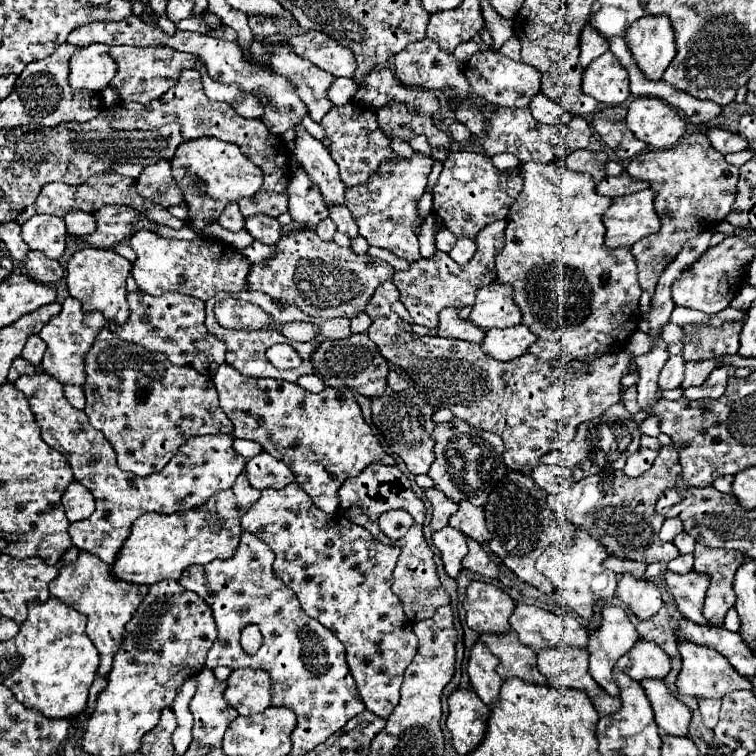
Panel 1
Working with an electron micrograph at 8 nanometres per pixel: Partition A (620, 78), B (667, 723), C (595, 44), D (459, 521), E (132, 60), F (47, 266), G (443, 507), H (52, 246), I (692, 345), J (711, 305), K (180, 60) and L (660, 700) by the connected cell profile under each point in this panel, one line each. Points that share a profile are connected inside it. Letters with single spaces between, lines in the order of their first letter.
A
B L
C
D
E K
F
G
H
I
J

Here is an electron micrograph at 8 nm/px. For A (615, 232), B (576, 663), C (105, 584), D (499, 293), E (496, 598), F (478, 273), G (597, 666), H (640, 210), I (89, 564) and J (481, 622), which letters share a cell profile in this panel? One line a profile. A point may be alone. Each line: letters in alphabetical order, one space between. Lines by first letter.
A H
B
C I
D
E J
F
G

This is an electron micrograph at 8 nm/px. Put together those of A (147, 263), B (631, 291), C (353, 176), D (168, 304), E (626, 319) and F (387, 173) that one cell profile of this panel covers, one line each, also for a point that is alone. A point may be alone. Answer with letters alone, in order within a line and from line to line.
A
B E
C
D
F

